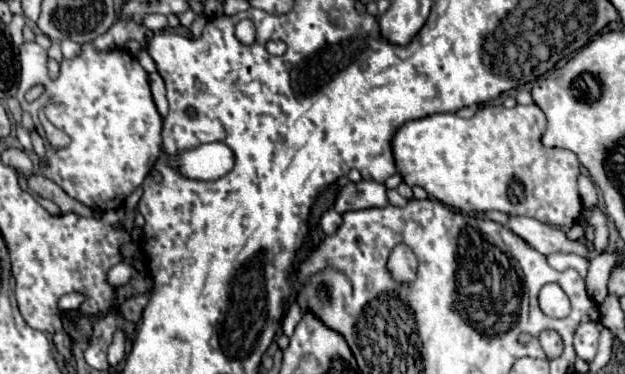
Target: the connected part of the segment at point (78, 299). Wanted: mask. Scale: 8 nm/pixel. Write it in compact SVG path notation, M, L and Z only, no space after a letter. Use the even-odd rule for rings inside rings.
M71 292L71 294L65 294L61 300L59 300L59 312L61 314L69 314L69 312L75 312L79 310L79 306L85 302L85 294L83 292Z

